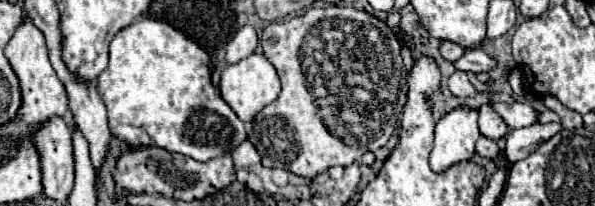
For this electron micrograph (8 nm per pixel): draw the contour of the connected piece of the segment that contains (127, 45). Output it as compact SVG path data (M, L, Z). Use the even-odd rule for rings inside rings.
M139 19L137 23L121 29L109 45L109 65L97 77L97 87L107 107L111 133L129 145L161 147L205 163L221 153L233 151L247 139L241 119L223 99L219 99L211 83L209 55L197 43L163 21Z

